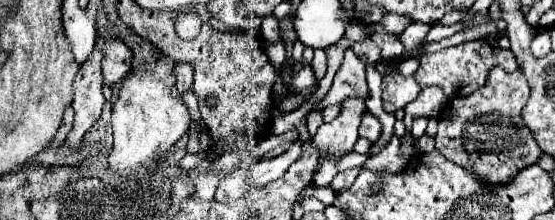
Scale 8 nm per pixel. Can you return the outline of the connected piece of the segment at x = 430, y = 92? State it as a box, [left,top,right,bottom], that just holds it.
[404,89,448,131]

